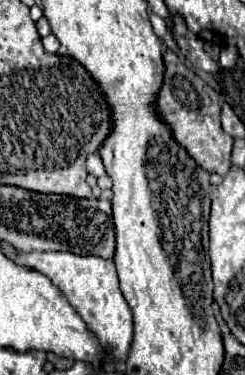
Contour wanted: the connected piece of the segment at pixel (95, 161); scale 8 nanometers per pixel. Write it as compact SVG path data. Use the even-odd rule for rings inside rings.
M98 152L90 154L90 158L86 160L86 169L89 174L94 175L97 178L107 174L102 162L102 158Z

